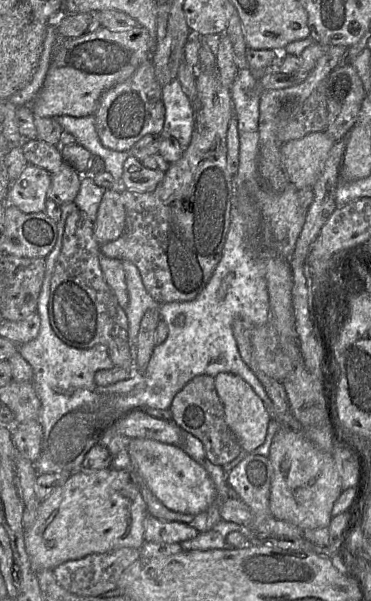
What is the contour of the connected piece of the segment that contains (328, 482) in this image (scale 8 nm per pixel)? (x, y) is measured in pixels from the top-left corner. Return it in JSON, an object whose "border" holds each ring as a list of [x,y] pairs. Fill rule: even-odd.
{"border":[[[279,428],[273,437],[268,459],[273,467],[269,496],[271,514],[303,529],[328,528],[332,508],[342,492],[332,454],[316,447],[301,431]]]}

